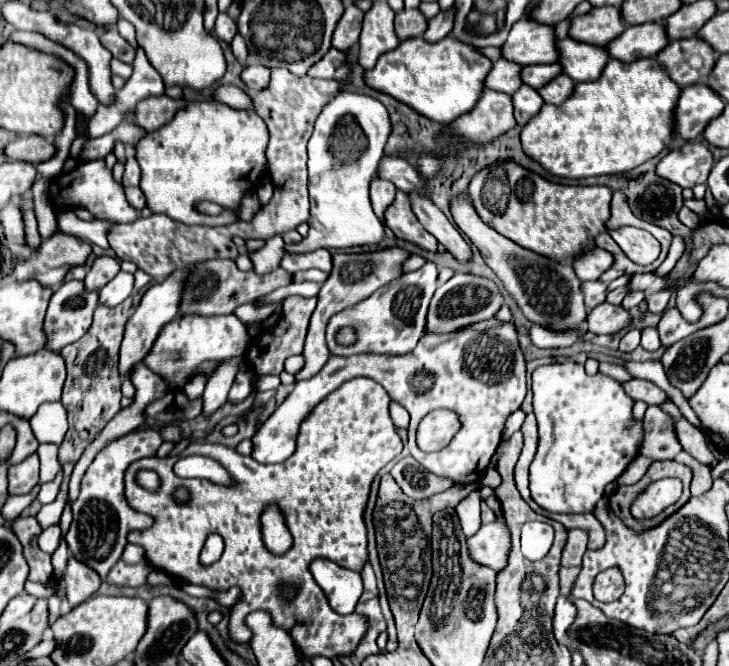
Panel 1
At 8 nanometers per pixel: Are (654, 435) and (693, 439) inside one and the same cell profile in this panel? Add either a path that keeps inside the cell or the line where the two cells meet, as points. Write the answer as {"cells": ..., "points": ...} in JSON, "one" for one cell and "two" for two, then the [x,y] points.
{"cells":"two","points":[[660,406],[665,412],[667,412],[668,415],[672,416],[672,421],[675,423],[676,435],[679,439],[679,442],[681,443],[682,449]]}

